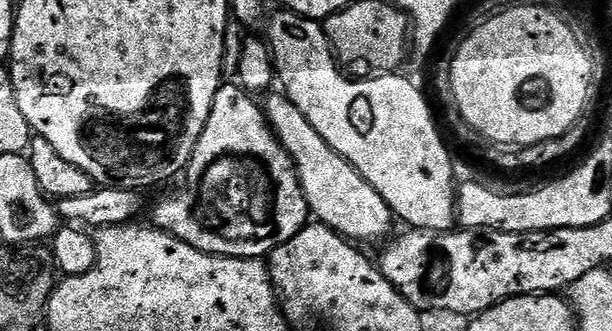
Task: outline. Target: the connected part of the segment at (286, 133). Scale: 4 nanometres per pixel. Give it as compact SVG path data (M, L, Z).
M279 96L270 98L268 105L266 101L268 123L284 150L294 159L311 216L319 224L328 225L341 237L356 243L376 241L384 236L387 238L393 232L394 214L382 195L378 195L378 191L370 187L368 180L347 159L328 146L326 139L322 139L322 135L314 131L306 115L298 111L289 97Z

